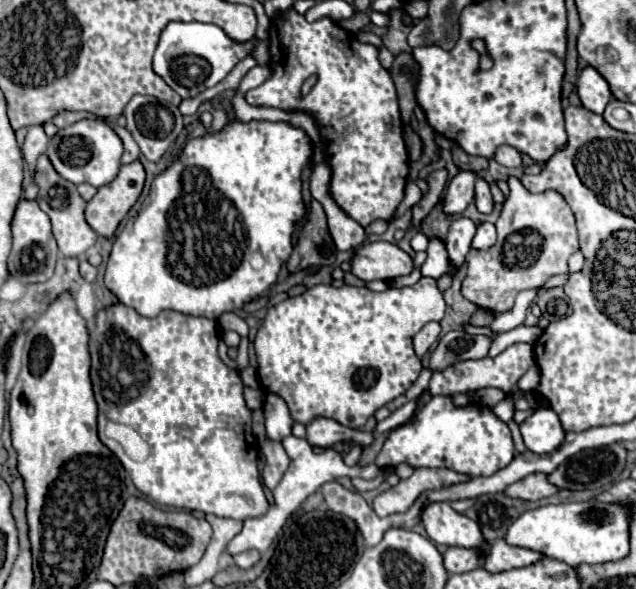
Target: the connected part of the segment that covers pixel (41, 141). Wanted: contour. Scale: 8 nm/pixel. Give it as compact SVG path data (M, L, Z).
M34 125L28 129L28 135L26 135L23 143L22 152L23 157L28 164L29 172L31 177L34 177L36 172L36 161L40 155L44 154L49 139L42 129L42 125Z

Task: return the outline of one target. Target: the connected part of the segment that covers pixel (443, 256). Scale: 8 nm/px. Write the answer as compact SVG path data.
M432 237L430 239L430 245L428 245L426 253L428 253L428 257L426 257L424 265L422 265L422 275L438 279L442 275L452 273L450 257L448 257L446 245L444 245L444 241L440 237Z

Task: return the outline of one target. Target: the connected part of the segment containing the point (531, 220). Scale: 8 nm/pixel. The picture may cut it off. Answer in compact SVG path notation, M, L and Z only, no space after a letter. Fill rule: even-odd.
M508 177L506 179L508 187L510 187L510 195L504 201L500 219L496 221L496 229L498 229L498 241L494 247L486 249L486 251L476 251L470 249L470 253L466 255L466 279L462 283L462 295L466 299L470 299L472 303L476 303L478 307L496 311L496 313L504 313L510 311L514 307L514 299L520 291L524 289L538 289L542 287L550 277L566 273L568 271L568 257L578 249L578 233L576 233L576 221L574 221L574 213L568 207L568 203L560 197L560 193L556 191L544 191L544 193L530 193L520 179L516 177Z

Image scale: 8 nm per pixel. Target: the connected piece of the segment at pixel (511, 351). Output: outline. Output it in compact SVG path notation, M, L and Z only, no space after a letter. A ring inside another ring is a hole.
M516 343L516 345L508 347L506 351L502 351L496 357L468 359L468 361L460 361L456 365L450 365L444 371L436 371L432 375L432 379L430 379L430 387L428 389L430 389L432 395L444 395L444 397L452 397L456 393L474 393L474 391L484 389L484 387L498 387L504 393L510 393L516 387L516 381L532 365L534 365L532 345L530 343Z

